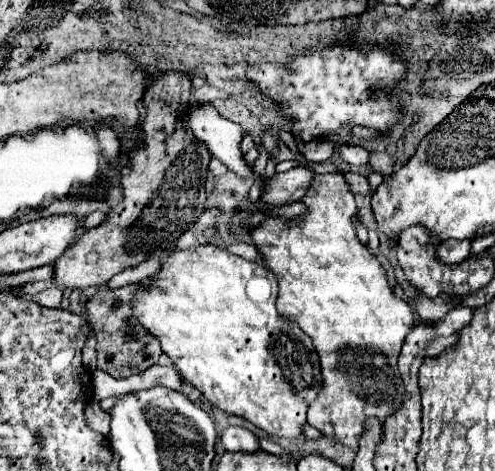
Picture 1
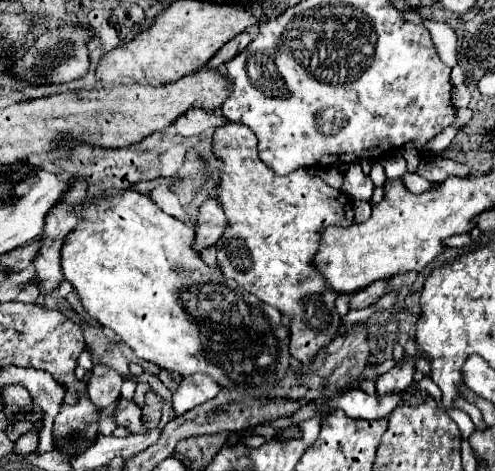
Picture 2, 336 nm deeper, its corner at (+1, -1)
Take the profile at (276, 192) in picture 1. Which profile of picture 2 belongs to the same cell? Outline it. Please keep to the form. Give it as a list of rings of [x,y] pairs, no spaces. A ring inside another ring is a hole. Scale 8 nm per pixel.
[[[208,198],[200,206],[198,214],[198,230],[196,230],[196,248],[208,248],[212,242],[222,238],[222,230],[226,230],[226,214],[222,210],[222,202],[216,198]]]

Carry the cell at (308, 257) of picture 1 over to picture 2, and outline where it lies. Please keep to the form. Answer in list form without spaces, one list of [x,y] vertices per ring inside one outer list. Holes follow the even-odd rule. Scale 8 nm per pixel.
[[[226,122],[214,134],[214,152],[224,160],[224,168],[220,172],[222,184],[218,186],[216,198],[222,202],[224,212],[228,216],[228,228],[224,236],[214,244],[218,250],[218,266],[222,268],[226,278],[236,280],[244,290],[258,296],[262,302],[276,306],[284,316],[290,318],[292,344],[290,354],[302,364],[312,364],[314,356],[328,346],[342,328],[342,318],[336,310],[334,290],[328,290],[326,280],[314,270],[314,254],[318,252],[320,232],[328,226],[352,226],[354,210],[352,200],[346,198],[342,190],[328,186],[322,178],[312,178],[306,170],[294,170],[288,176],[274,174],[260,158],[258,158],[258,140],[248,130],[248,126]]]

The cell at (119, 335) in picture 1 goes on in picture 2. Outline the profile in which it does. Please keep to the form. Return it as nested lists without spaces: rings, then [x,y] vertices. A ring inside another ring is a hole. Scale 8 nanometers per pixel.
[[[94,364],[92,378],[88,382],[88,396],[98,408],[108,408],[120,398],[122,382],[124,378],[116,370],[104,364]]]

